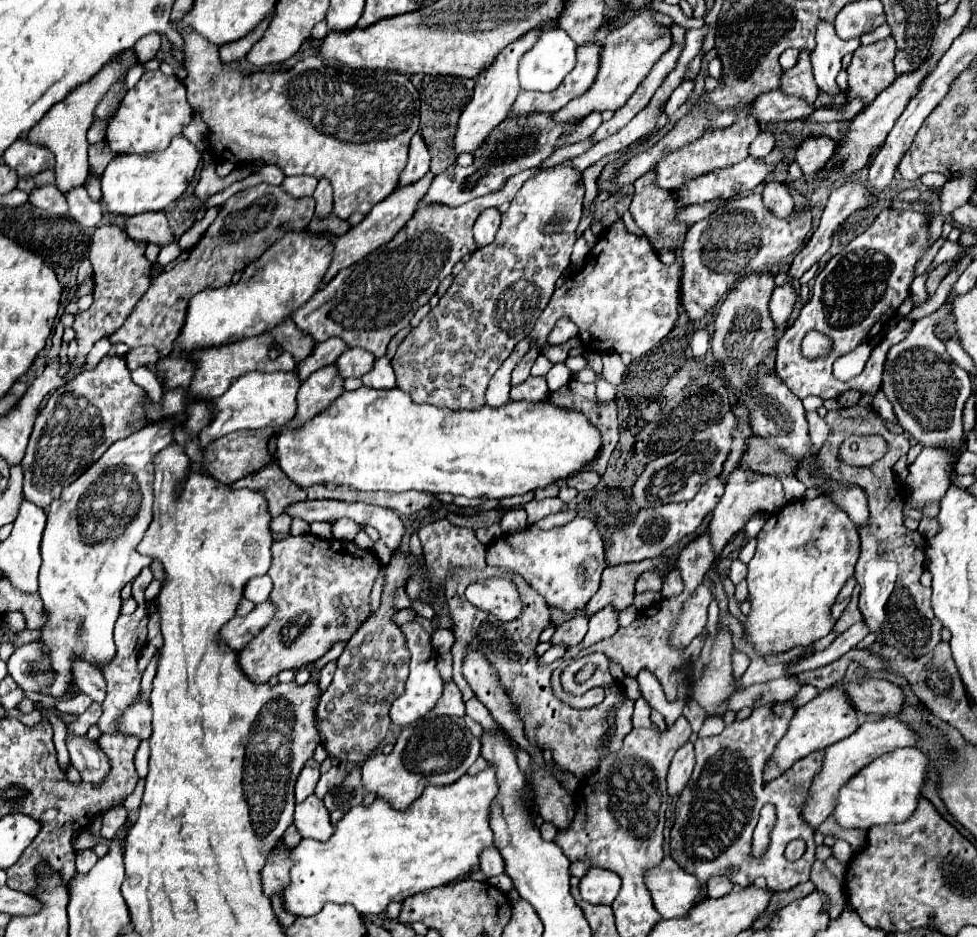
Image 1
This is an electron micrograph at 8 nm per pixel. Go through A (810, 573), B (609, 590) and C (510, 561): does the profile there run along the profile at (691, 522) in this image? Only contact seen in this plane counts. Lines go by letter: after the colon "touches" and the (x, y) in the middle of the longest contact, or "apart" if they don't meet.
A: apart
B: touches (634, 561)
C: touches (604, 557)

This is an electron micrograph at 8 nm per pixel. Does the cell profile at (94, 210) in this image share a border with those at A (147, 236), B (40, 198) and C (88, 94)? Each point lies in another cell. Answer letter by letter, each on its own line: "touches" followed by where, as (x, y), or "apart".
A: apart
B: touches (67, 204)
C: touches (73, 188)

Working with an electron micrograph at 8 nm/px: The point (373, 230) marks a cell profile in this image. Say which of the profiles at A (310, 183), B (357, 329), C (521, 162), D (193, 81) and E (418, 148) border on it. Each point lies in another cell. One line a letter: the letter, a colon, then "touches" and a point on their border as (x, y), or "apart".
A: apart
B: touches (375, 248)
C: touches (427, 190)
D: touches (380, 201)
E: touches (414, 181)

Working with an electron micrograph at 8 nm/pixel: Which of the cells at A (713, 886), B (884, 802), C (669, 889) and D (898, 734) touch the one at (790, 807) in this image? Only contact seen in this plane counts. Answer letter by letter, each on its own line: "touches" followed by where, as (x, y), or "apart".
A: touches (719, 875)
B: apart
C: touches (686, 871)
D: touches (809, 793)

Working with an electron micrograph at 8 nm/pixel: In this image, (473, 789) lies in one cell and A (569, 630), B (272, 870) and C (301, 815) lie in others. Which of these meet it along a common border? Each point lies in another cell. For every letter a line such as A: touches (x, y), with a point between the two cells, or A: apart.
A: apart
B: touches (289, 871)
C: touches (319, 840)

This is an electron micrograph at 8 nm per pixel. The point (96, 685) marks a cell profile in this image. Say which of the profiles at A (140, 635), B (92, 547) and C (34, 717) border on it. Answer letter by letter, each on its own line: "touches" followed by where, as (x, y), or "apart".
A: touches (105, 683)
B: touches (80, 658)
C: apart

